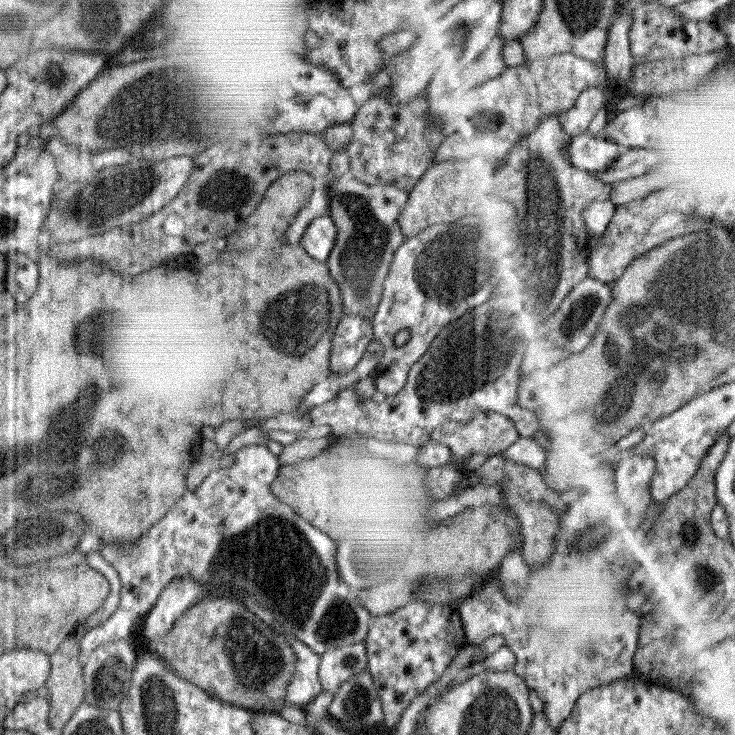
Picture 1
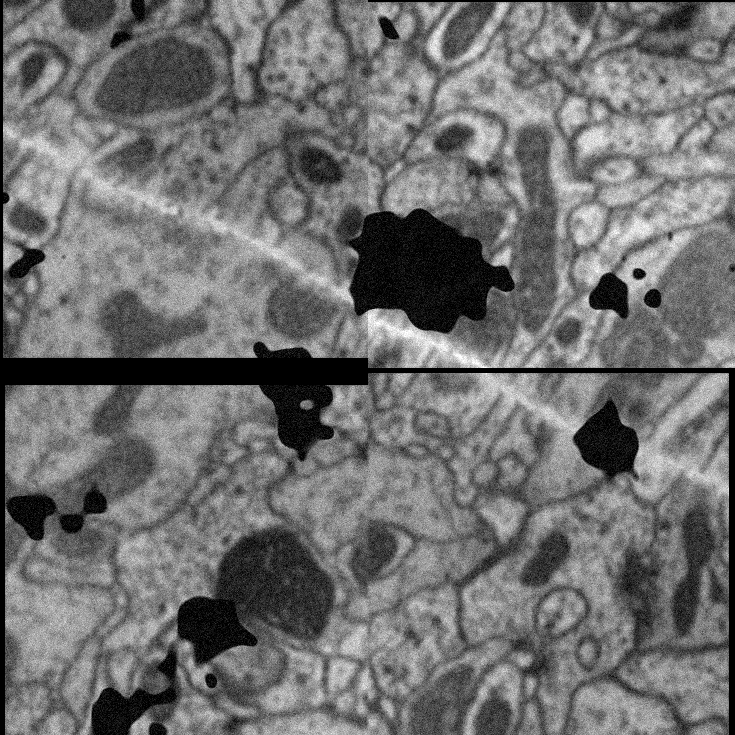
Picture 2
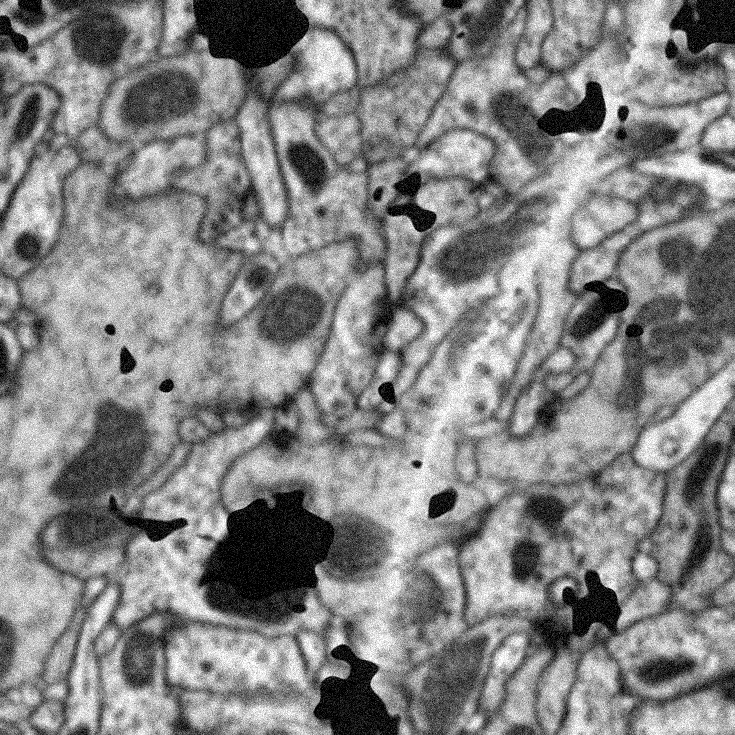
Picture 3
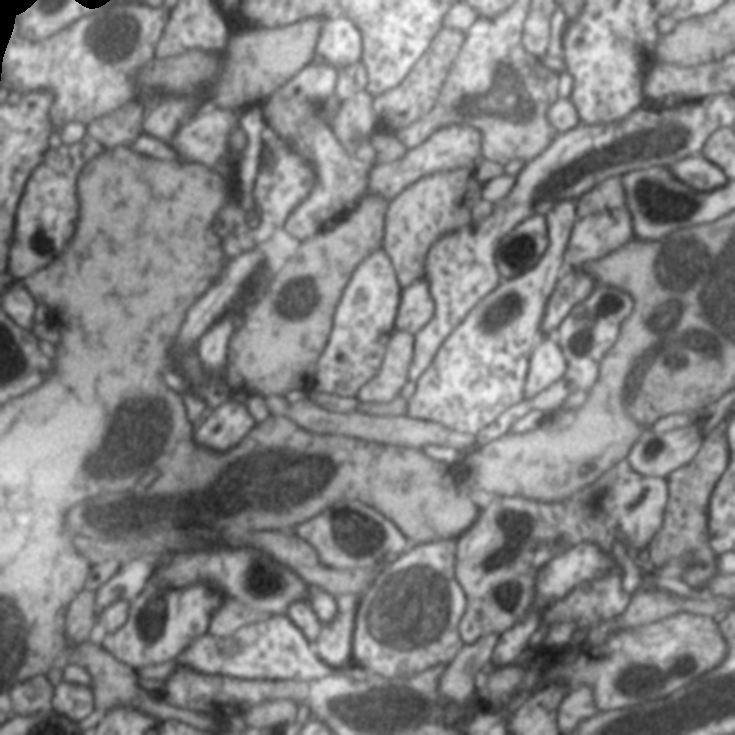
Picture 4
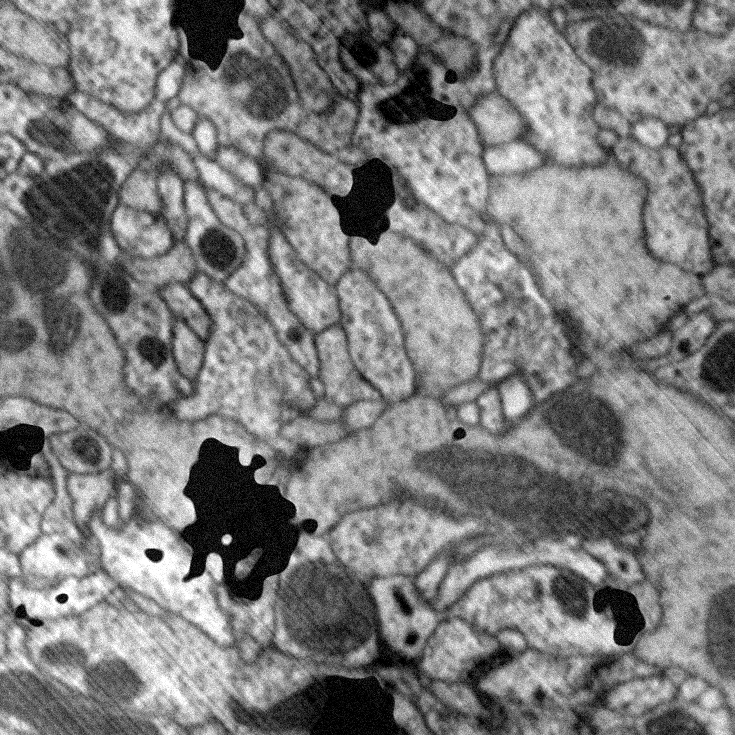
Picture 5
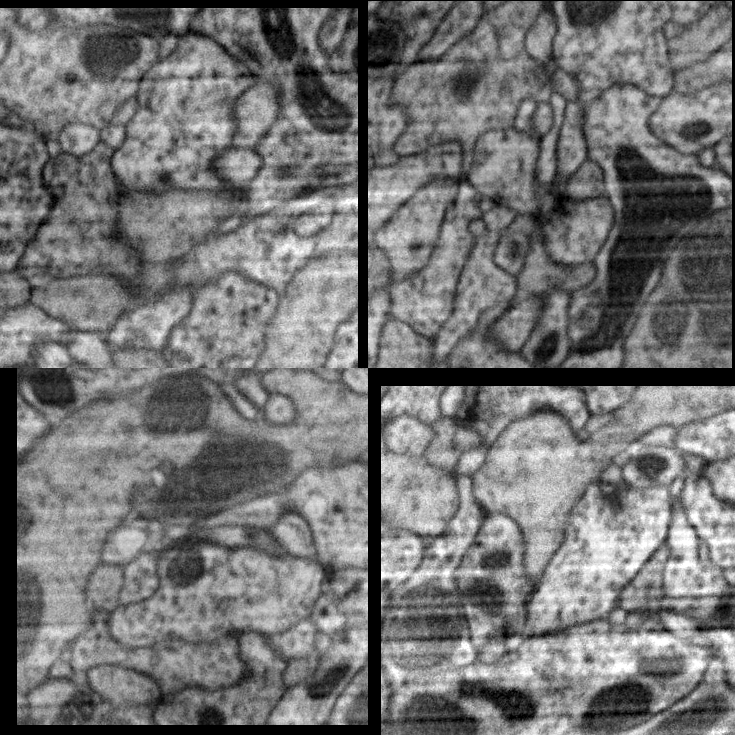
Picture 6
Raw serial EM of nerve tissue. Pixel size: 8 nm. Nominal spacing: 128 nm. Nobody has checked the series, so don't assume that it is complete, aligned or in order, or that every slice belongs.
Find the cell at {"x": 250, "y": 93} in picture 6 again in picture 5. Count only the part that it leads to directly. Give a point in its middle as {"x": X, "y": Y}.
{"x": 498, "y": 124}

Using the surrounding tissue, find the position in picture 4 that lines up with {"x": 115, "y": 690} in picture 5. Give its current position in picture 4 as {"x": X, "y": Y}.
{"x": 619, "y": 690}

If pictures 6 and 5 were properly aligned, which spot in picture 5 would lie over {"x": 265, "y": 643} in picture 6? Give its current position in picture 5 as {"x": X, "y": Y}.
{"x": 485, "y": 653}

